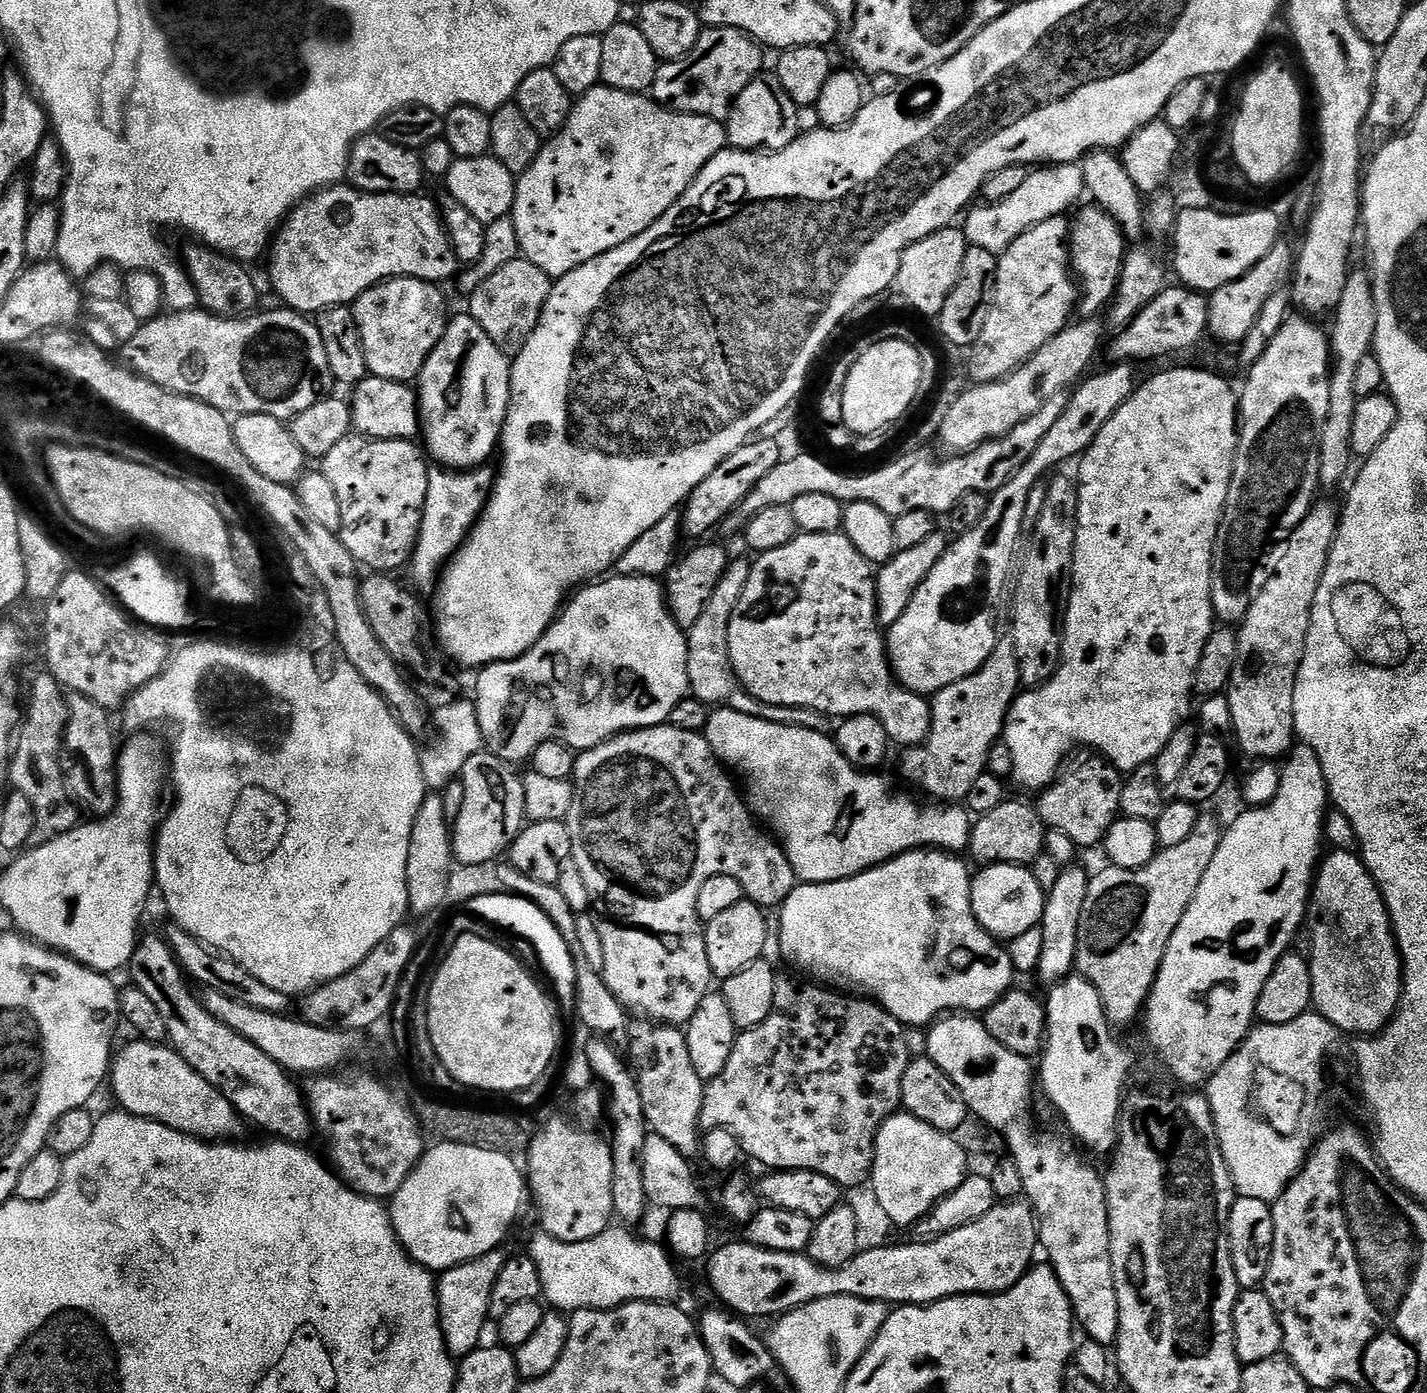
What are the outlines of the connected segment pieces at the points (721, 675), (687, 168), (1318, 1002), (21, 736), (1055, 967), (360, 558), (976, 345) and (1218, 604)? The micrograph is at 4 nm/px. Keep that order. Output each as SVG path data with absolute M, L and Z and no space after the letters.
M733 559L728 569L722 574L720 581L710 594L710 602L706 602L706 610L698 617L698 622L687 629L688 637L688 687L691 695L709 706L720 706L737 691L736 671L730 662L728 649L728 631L730 618L734 614L734 606L738 606L738 598L742 598L742 590L746 590L746 578L750 578L751 563L746 559Z
M603 86L590 89L589 92L584 93L573 103L566 122L560 127L559 132L541 147L532 165L524 172L519 173L511 218L520 243L520 256L525 260L529 260L534 266L538 266L548 277L559 278L570 274L570 270L574 270L591 260L596 260L602 254L606 254L610 250L638 238L638 234L642 234L647 228L654 226L654 222L658 222L662 218L662 214L666 214L666 210L670 210L670 206L674 206L674 202L678 202L680 195L694 183L697 174L718 153L725 151L727 144L727 127L714 118L691 116L685 112L673 112L672 109L663 108L661 104L657 104L655 100L644 94L623 92L622 90L614 90Z
M1332 850L1321 859L1317 869L1316 878L1312 881L1312 894L1308 898L1308 914L1306 917L1306 932L1312 935L1312 956L1307 957L1310 966L1310 978L1312 979L1312 1008L1319 1012L1325 1024L1333 1024L1337 1033L1353 1032L1353 1037L1363 1038L1374 1036L1381 1032L1396 1012L1396 1007L1400 1005L1400 991L1404 988L1404 965L1400 962L1400 951L1396 945L1396 935L1392 933L1392 919L1388 913L1388 907L1384 901L1384 896L1380 888L1374 882L1372 875L1366 870L1364 861L1360 859L1356 852L1342 852Z
M50 674L43 675L36 676L32 680L32 697L28 700L28 712L26 708L26 719L19 729L18 739L15 741L14 751L8 765L8 778L11 787L17 792L26 794L26 798L30 798L30 802L36 805L33 845L45 844L66 834L82 820L80 809L72 803L71 799L65 798L66 792L63 787L39 788L36 785L36 760L42 759L48 752L44 740L48 740L50 747L59 749L64 738L64 728L68 725L68 705L65 693L54 677Z
M1068 866L1058 874L1058 882L1046 893L1044 913L1039 928L1042 934L1042 952L1038 975L1048 986L1059 984L1073 975L1076 967L1076 951L1078 950L1078 918L1082 914L1082 906L1086 903L1086 890L1090 872L1077 866Z
M349 434L322 461L323 474L330 478L330 486L334 486L334 494L338 494L338 506L342 506L338 533L340 541L346 550L350 550L357 565L372 568L368 570L376 574L392 574L395 568L403 564L405 567L416 548L422 510L426 506L426 482L430 467L425 453L416 446L411 440L369 440L366 436Z
M1064 216L1046 218L1046 222L1038 222L1038 226L1026 230L1026 234L1018 237L1005 252L999 253L1000 265L992 305L986 314L982 334L978 334L978 342L974 342L966 352L969 381L989 384L995 380L1003 380L1018 366L1026 363L1035 352L1042 350L1042 346L1046 346L1050 338L1068 327L1078 304L1078 284L1072 275L1068 254L1069 235L1070 224Z
M1300 314L1285 320L1262 358L1247 369L1248 381L1238 396L1236 457L1210 578L1212 611L1224 622L1243 621L1254 598L1270 582L1290 534L1312 509L1316 488L1321 487L1320 439L1330 410L1332 349L1329 333L1316 324Z

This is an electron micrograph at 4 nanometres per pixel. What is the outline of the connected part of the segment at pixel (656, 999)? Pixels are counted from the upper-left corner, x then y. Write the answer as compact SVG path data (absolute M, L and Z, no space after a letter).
M670 723L659 724L653 728L634 728L631 732L619 732L617 736L612 736L601 744L585 747L576 757L576 765L572 771L571 779L572 789L576 793L566 821L572 847L570 859L578 866L578 874L582 874L582 882L586 882L588 899L592 903L590 915L594 918L594 926L598 926L598 934L602 938L604 985L620 999L625 1009L631 1010L633 1013L636 1011L636 1014L657 1024L687 1025L688 1019L692 1017L702 998L708 996L713 987L714 977L710 970L710 958L706 958L705 925L698 918L696 909L698 890L702 890L702 882L706 882L706 878L714 878L718 874L726 874L730 878L734 878L742 886L745 897L753 900L765 910L783 905L786 897L798 884L784 849L757 823L743 795L738 791L734 780L734 785L732 785L731 779L733 780L733 777L729 775L725 765L721 764L716 757L705 736L699 732L678 730Z

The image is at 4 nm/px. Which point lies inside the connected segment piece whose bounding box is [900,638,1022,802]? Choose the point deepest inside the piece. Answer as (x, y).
(968, 716)

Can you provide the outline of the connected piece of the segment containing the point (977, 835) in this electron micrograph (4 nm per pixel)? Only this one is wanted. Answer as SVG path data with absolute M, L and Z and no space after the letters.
M1005 799L1002 806L990 810L990 814L979 817L968 833L967 851L977 860L977 865L1018 864L1031 865L1033 860L1044 852L1044 833L1046 829L1042 818L1031 803Z

